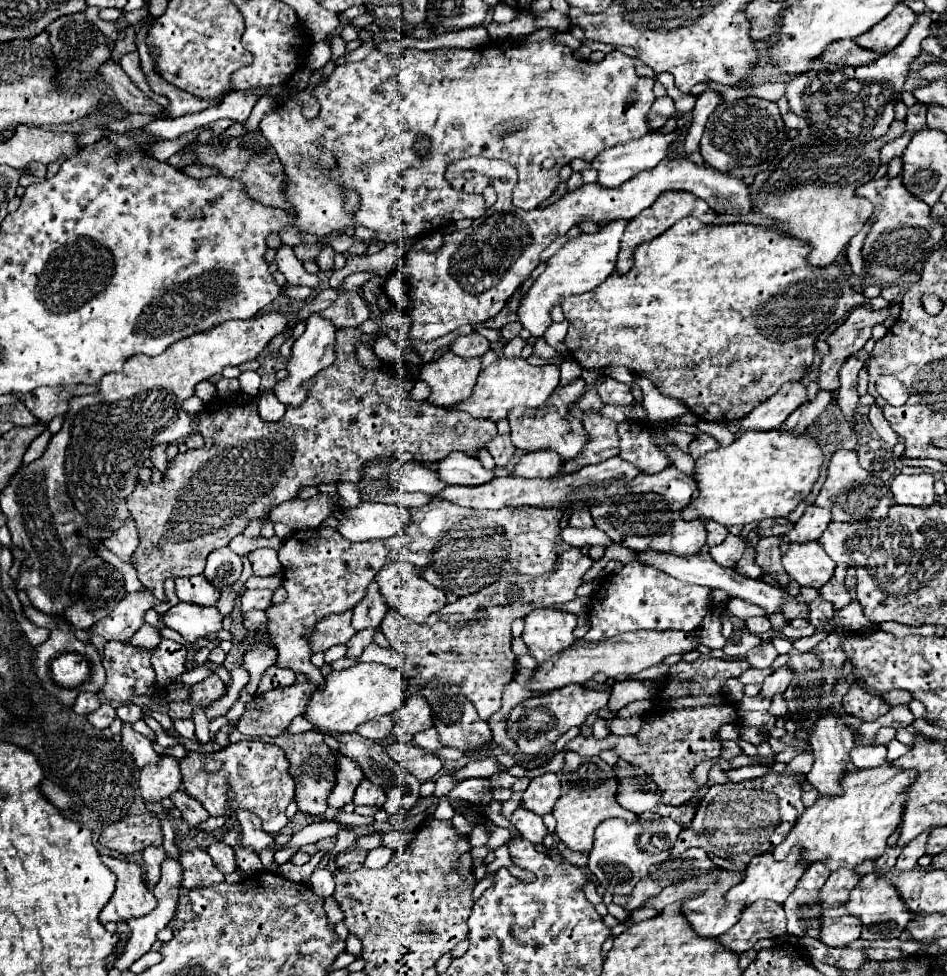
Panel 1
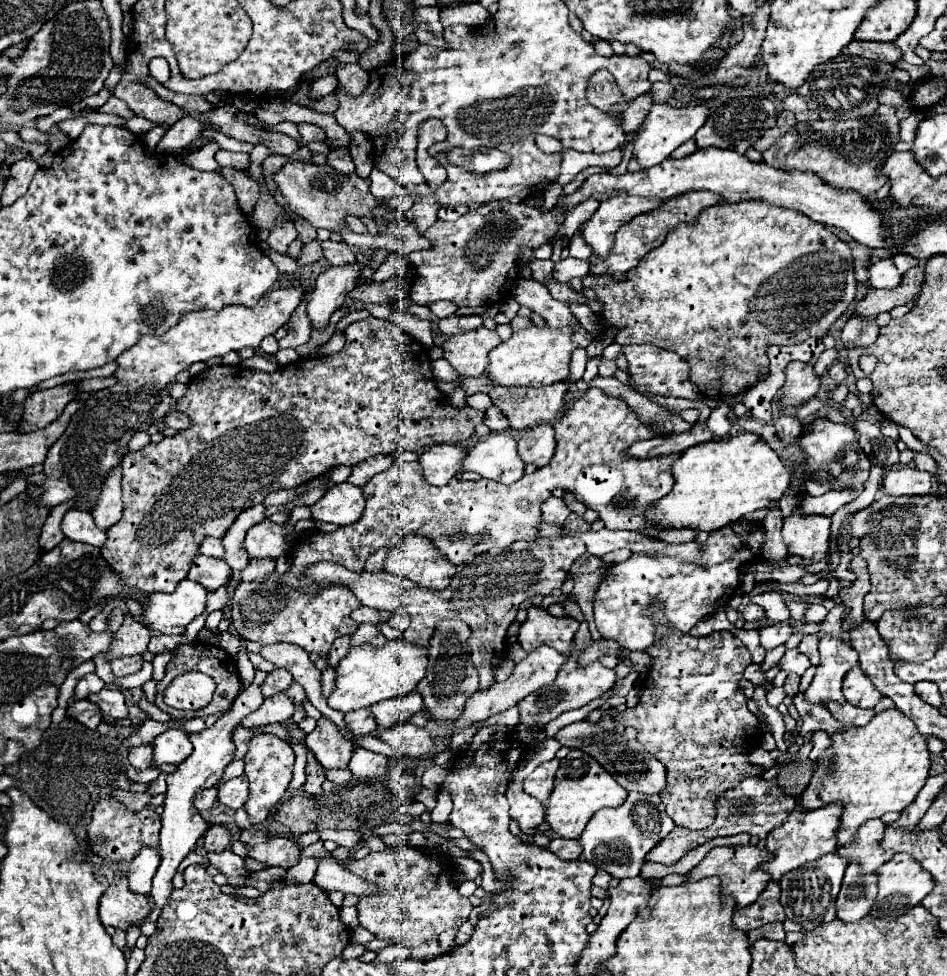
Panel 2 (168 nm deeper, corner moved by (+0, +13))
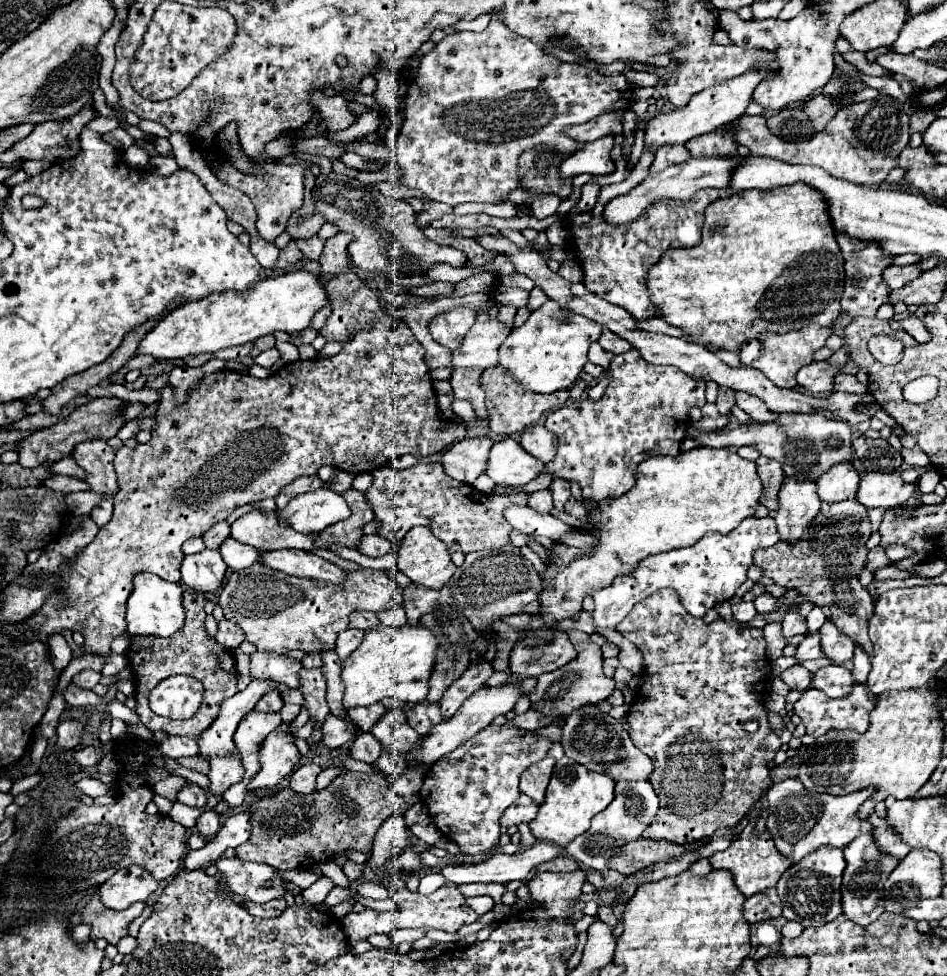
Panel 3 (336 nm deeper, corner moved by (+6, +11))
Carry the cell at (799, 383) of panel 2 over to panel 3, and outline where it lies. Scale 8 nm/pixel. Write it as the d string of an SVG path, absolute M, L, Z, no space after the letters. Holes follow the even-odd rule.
M813 361L805 367L801 367L795 375L799 389L809 391L811 395L819 395L819 393L829 393L833 389L833 377L839 371L835 367L831 367L827 361Z

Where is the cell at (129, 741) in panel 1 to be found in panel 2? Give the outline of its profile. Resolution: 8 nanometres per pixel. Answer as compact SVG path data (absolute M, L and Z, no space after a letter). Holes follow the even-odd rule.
M103 687L101 693L95 693L93 697L89 697L91 703L95 703L103 715L107 715L109 719L123 719L127 717L127 705L125 705L125 697L119 689L113 687Z

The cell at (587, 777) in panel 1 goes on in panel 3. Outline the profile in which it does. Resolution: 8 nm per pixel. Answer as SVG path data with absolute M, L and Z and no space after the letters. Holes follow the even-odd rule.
M563 757L553 767L545 803L539 807L537 817L529 823L529 829L539 841L567 845L571 839L575 839L575 835L587 831L591 817L601 813L613 801L613 795L615 795L615 781L609 775L593 773L583 765Z

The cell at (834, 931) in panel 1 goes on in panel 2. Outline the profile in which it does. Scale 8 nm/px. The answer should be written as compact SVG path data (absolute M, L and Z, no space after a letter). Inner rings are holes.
M857 861L849 863L845 879L837 897L837 917L845 923L853 923L869 915L877 897L877 871L861 873Z

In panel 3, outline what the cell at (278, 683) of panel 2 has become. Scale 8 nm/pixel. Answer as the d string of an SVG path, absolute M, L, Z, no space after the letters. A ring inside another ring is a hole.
M269 689L257 703L257 711L279 711L283 707L283 699L281 693L277 689Z

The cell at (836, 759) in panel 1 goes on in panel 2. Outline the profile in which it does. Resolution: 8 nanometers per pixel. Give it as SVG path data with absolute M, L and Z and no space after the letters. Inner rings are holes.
M823 635L819 641L819 653L821 653L821 665L817 667L817 673L805 691L807 701L823 707L825 707L823 701L845 703L841 683L845 673L859 663L857 651L851 649L849 643L833 635Z

